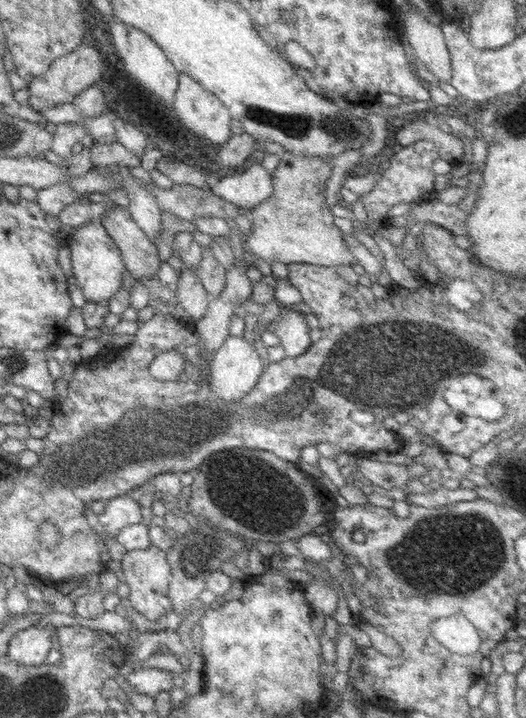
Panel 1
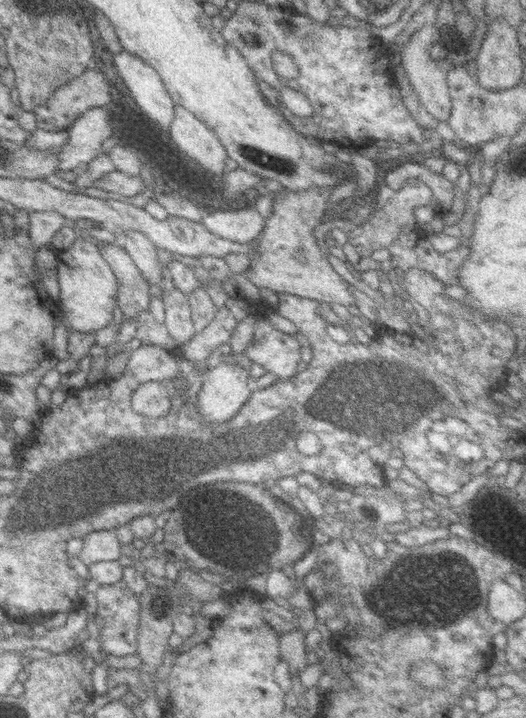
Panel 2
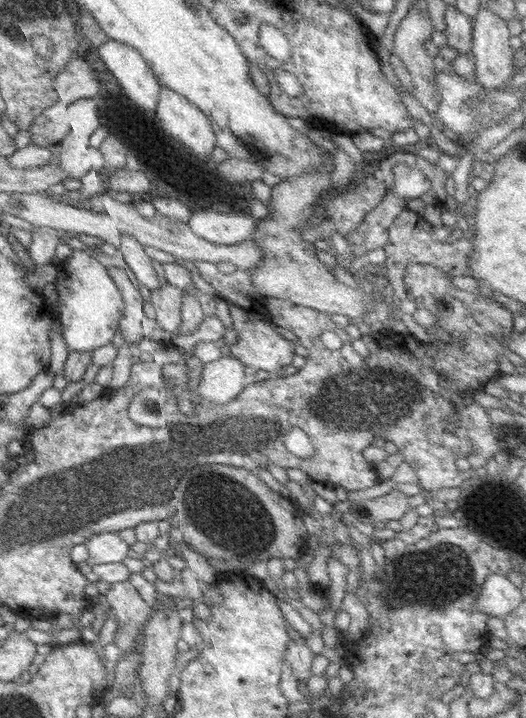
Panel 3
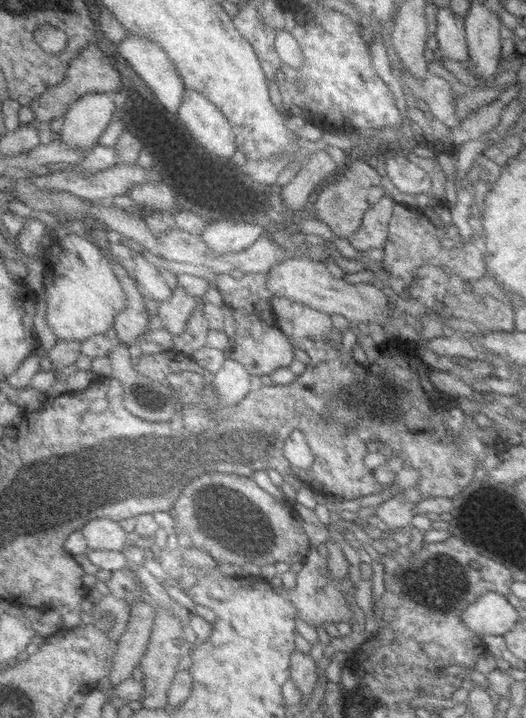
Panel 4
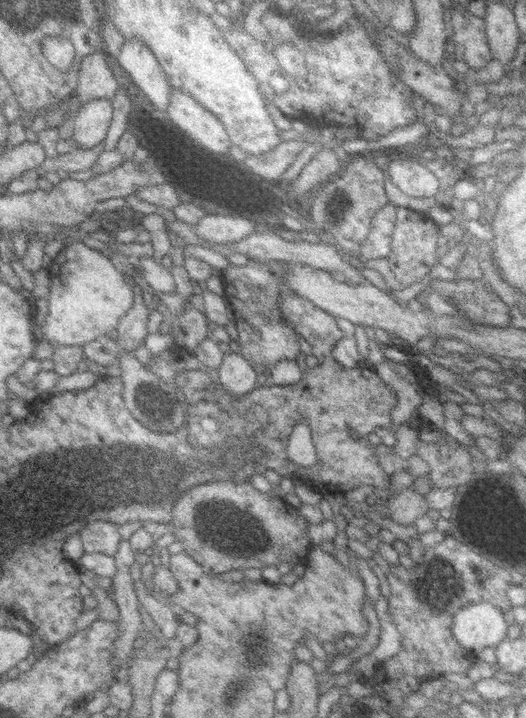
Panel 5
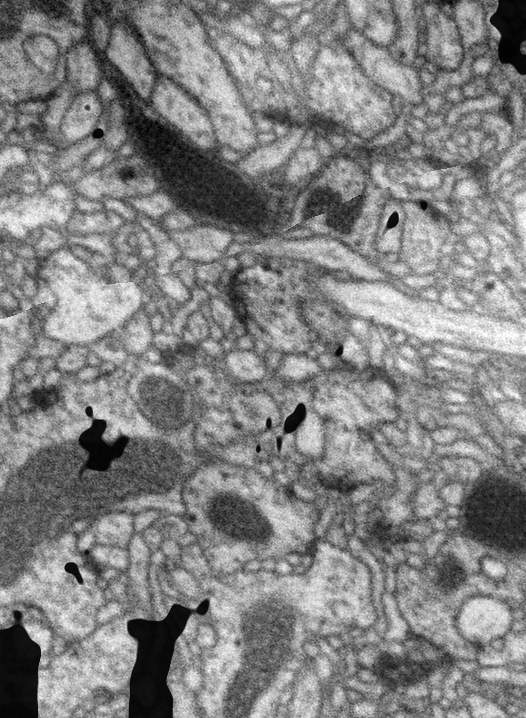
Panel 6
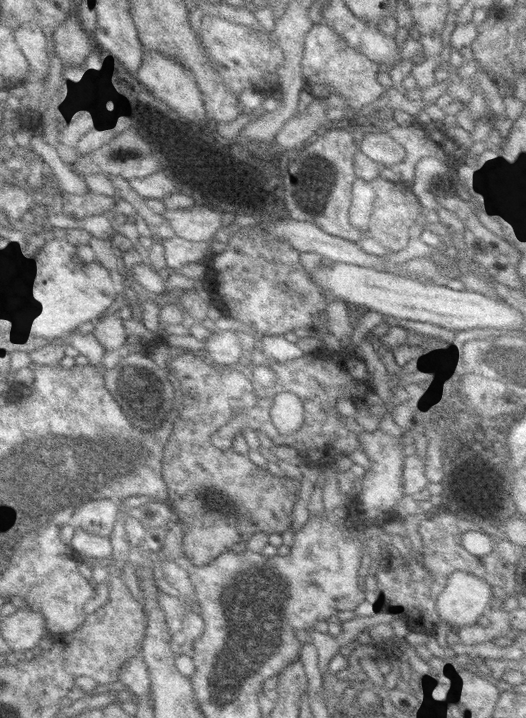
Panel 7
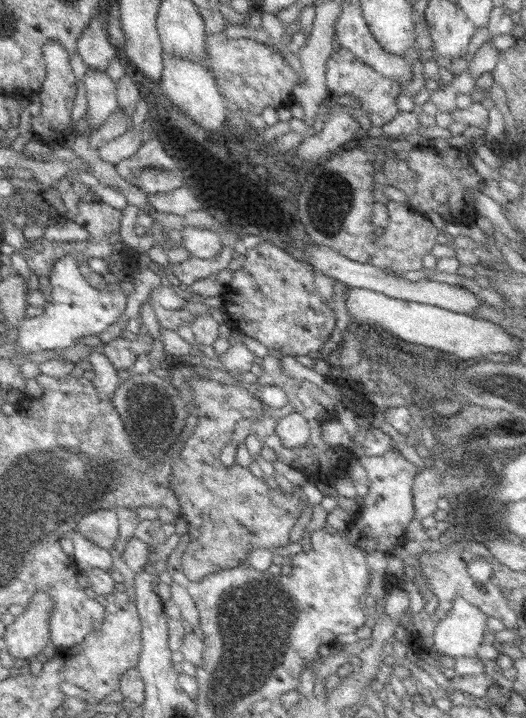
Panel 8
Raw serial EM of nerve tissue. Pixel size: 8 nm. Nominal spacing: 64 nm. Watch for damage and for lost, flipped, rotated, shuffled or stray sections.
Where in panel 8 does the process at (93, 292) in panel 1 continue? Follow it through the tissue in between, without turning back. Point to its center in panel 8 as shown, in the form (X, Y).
(76, 311)

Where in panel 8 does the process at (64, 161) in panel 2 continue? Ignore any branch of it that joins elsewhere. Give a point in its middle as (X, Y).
(102, 93)

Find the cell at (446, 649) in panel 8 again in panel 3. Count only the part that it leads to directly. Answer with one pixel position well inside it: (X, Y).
(500, 598)

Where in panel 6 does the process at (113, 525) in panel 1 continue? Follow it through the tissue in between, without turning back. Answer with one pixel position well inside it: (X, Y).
(112, 529)

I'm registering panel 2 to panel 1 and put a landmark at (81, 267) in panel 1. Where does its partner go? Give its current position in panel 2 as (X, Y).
(72, 290)

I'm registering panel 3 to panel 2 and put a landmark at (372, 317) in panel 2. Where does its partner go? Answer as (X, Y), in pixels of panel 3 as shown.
(370, 320)

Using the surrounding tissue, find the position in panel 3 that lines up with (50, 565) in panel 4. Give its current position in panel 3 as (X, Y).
(55, 576)

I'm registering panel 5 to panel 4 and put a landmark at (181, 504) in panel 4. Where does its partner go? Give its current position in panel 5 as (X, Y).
(178, 515)

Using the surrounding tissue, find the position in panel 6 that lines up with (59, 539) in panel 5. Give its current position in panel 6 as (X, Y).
(73, 533)

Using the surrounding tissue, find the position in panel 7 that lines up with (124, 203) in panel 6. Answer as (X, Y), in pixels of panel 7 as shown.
(117, 184)

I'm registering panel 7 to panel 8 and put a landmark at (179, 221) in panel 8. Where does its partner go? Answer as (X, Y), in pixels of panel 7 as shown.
(162, 205)

